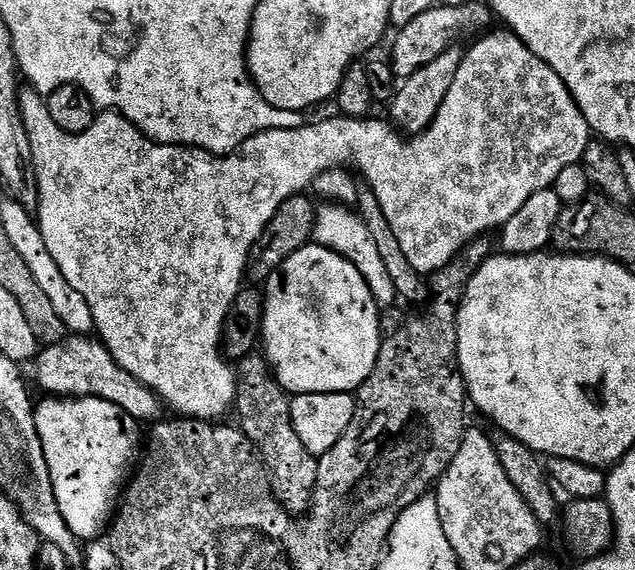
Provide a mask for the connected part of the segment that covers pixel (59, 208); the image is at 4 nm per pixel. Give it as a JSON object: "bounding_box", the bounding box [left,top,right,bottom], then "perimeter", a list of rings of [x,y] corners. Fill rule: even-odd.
{"bounding_box":[19,29,592,421],"perimeter":[[[509,29],[502,31],[491,30],[483,34],[482,39],[474,48],[467,50],[460,61],[460,69],[456,69],[456,81],[452,81],[452,89],[448,89],[448,97],[444,97],[444,105],[440,105],[440,113],[436,113],[436,121],[428,125],[424,133],[413,137],[407,137],[399,133],[385,118],[374,119],[322,119],[319,123],[307,122],[300,127],[281,127],[260,133],[239,147],[231,155],[215,157],[207,151],[201,151],[198,147],[173,147],[171,143],[154,143],[132,125],[123,115],[116,111],[102,111],[95,114],[94,123],[84,133],[73,135],[64,133],[46,108],[46,100],[33,89],[26,89],[19,94],[20,117],[24,117],[24,129],[28,129],[28,141],[32,145],[32,161],[36,165],[36,181],[40,185],[40,201],[36,212],[36,222],[42,228],[44,245],[48,245],[48,253],[52,253],[56,265],[60,265],[60,273],[68,280],[68,285],[76,289],[76,293],[84,296],[88,301],[88,309],[92,309],[92,317],[96,328],[97,338],[109,349],[112,357],[136,381],[140,381],[148,389],[157,393],[171,412],[182,417],[192,419],[205,419],[218,421],[222,414],[228,412],[234,405],[234,385],[236,371],[228,362],[222,350],[222,326],[228,317],[228,309],[236,297],[236,293],[244,286],[246,265],[250,262],[250,251],[254,244],[261,239],[268,221],[288,201],[288,197],[300,195],[311,190],[313,181],[320,177],[322,171],[327,171],[339,165],[350,165],[354,159],[356,166],[362,170],[361,178],[376,193],[376,201],[380,201],[380,209],[384,209],[384,217],[388,217],[400,245],[407,255],[408,261],[423,277],[429,277],[434,272],[444,269],[452,260],[461,253],[474,239],[485,236],[486,231],[497,232],[532,197],[532,193],[551,190],[560,177],[561,171],[569,167],[577,167],[582,162],[584,153],[592,141],[592,132],[588,121],[584,121],[584,113],[576,105],[572,93],[568,93],[568,85],[560,81],[560,77],[524,41],[520,41]]]}

